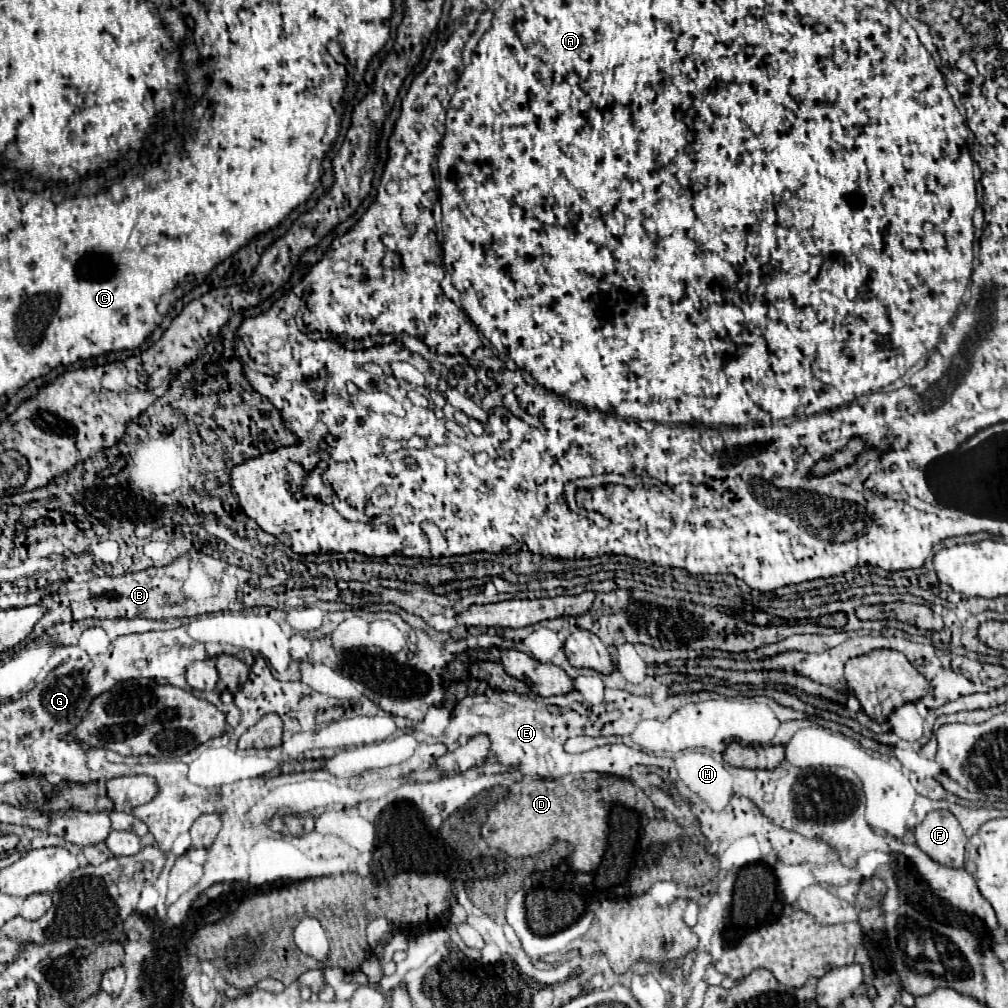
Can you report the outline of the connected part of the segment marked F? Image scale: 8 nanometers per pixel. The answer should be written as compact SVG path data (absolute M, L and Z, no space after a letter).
M949 810L929 812L925 820L915 826L917 846L935 862L963 868L963 854L967 836L959 820Z

